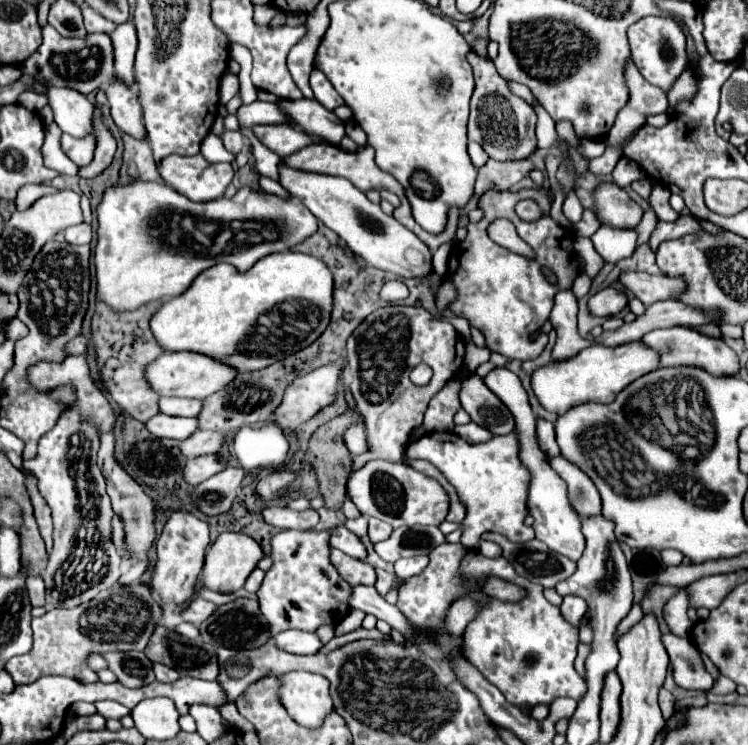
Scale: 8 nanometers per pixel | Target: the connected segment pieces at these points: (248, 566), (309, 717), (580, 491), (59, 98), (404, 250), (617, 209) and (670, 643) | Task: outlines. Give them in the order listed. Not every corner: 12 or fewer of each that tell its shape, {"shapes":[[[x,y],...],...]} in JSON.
{"shapes":[[[246,534],[208,548],[200,584],[232,594],[264,556]],[[282,676],[280,702],[306,728],[332,710],[328,680]],[[562,456],[550,466],[568,484],[574,510],[594,516],[602,510],[594,482]],[[46,86],[54,120],[72,136],[92,134],[94,104],[72,88]],[[280,164],[280,184],[370,266],[432,272],[430,248],[350,180]],[[612,182],[592,192],[602,226],[630,230],[642,208]],[[664,634],[674,680],[686,690],[710,690],[712,676],[686,636]]]}

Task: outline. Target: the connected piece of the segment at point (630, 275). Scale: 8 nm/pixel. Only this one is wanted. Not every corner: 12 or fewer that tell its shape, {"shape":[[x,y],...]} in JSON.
{"shape":[[620,272],[618,282],[646,306],[684,290],[680,278]]}

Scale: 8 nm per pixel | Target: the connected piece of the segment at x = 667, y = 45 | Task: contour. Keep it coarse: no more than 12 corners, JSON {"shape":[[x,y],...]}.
{"shape":[[670,16],[628,28],[644,80],[668,92],[688,68],[686,34]]}

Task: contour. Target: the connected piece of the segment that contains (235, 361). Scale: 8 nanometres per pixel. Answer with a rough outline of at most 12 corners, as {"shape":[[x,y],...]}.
{"shape":[[302,252],[216,264],[150,318],[156,342],[262,370],[328,326]]}

